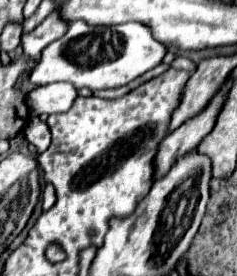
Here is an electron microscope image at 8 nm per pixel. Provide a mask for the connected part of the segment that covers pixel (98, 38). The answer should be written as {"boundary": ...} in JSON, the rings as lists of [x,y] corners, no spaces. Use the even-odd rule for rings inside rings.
{"boundary":[[[74,21],[70,23],[64,37],[52,41],[42,51],[42,57],[38,65],[34,67],[28,81],[32,85],[68,81],[76,89],[88,87],[90,91],[110,89],[110,87],[126,85],[128,81],[156,67],[164,55],[166,55],[166,47],[158,43],[150,35],[150,31],[140,23],[126,23],[126,25],[114,25],[114,27],[90,27],[88,23]],[[48,77],[76,77],[76,81],[74,79],[48,79]]]}

